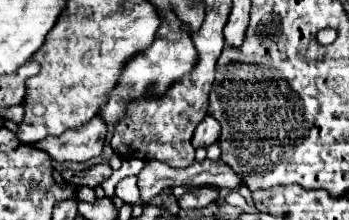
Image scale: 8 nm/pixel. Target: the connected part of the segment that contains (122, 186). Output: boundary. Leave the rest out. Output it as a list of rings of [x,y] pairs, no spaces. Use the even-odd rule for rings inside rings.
[[[128,176],[128,178],[120,180],[116,184],[116,196],[122,198],[124,202],[136,204],[140,200],[140,192],[138,192],[138,186],[136,186],[136,176]]]

